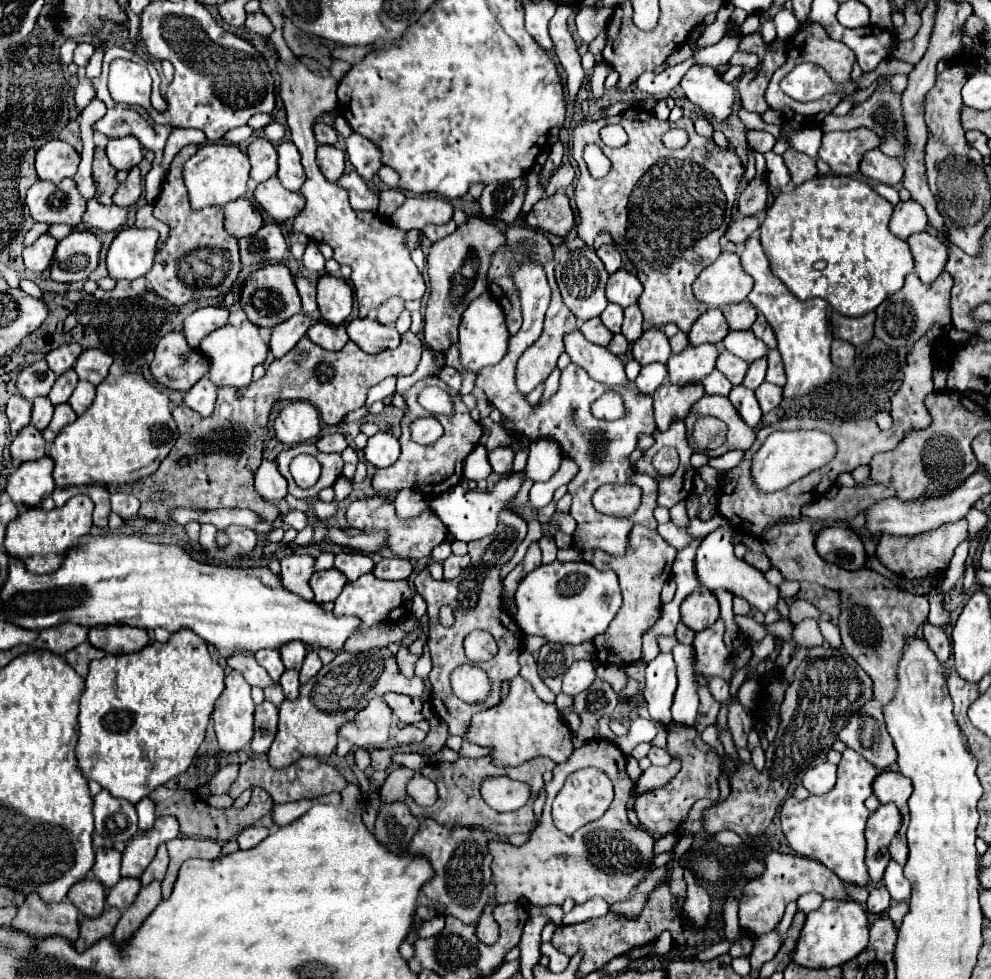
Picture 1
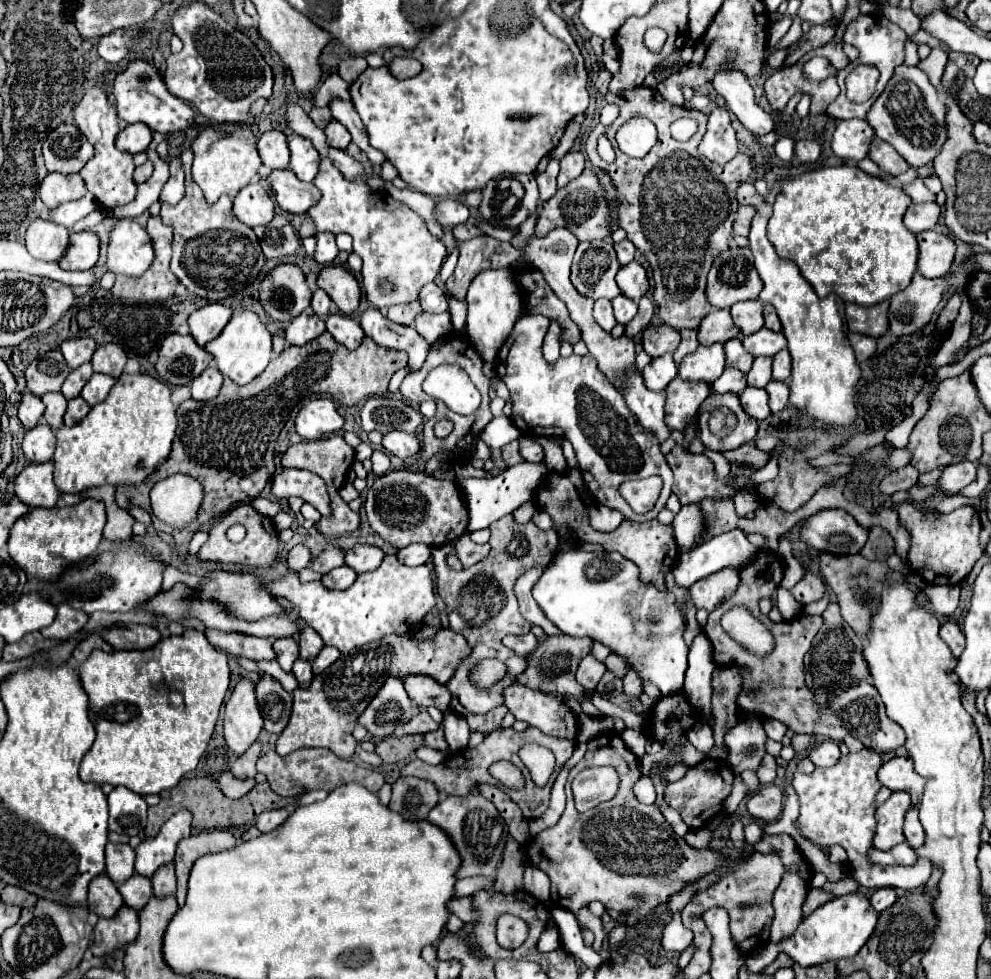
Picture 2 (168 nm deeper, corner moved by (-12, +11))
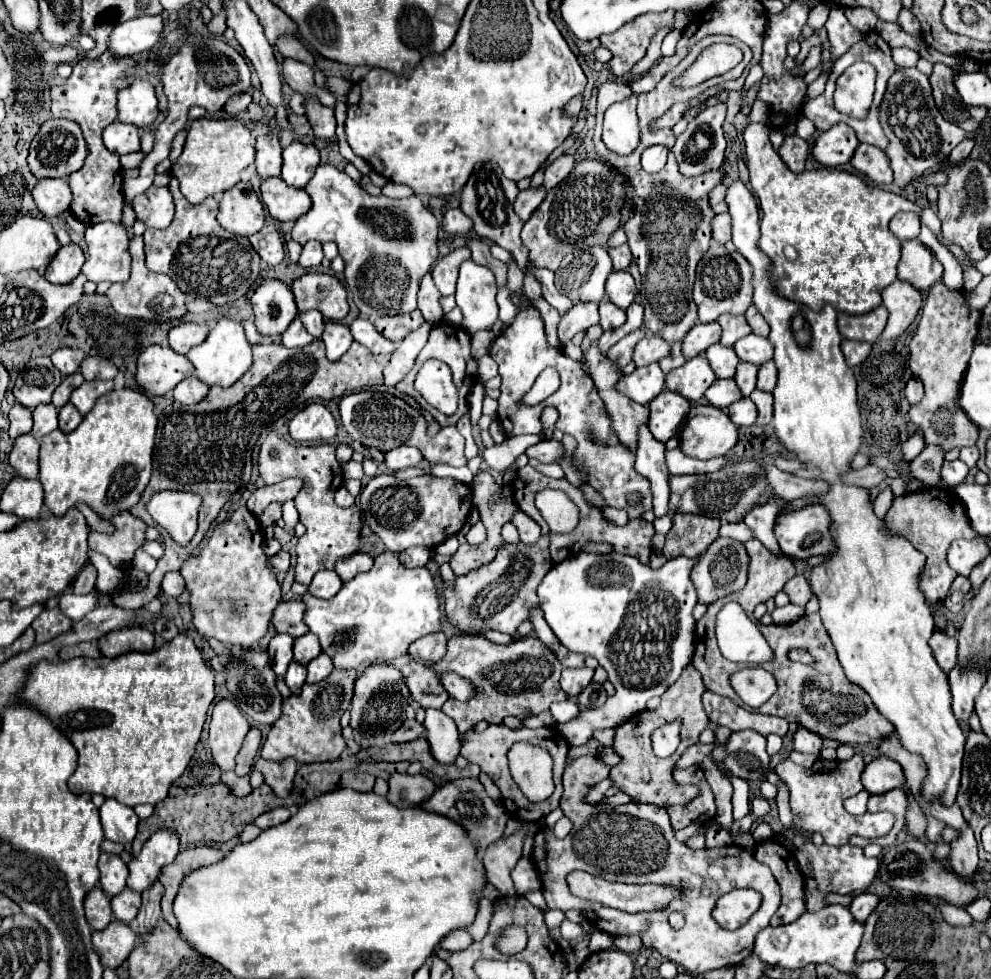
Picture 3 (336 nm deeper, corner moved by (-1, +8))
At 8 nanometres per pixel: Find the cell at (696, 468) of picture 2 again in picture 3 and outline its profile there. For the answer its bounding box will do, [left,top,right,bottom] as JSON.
[670,461,774,523]

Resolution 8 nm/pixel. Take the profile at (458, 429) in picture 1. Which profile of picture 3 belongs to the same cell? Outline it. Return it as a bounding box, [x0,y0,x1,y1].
[398,323,478,425]

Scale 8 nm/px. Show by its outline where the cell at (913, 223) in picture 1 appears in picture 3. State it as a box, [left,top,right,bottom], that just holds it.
[890,213,920,239]

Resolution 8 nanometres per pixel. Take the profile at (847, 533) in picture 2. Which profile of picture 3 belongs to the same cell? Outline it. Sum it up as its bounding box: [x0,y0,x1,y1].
[774,505,832,559]

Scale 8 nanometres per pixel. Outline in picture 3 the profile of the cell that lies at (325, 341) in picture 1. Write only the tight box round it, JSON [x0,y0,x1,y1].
[322,321,354,361]

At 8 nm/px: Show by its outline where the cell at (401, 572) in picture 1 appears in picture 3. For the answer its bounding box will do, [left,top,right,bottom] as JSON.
[398,547,432,567]

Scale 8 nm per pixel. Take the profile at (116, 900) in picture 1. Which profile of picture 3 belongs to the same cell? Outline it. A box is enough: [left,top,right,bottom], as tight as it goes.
[112,889,140,923]

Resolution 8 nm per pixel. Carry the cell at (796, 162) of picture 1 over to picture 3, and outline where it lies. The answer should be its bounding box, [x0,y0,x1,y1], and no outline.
[778,133,808,173]

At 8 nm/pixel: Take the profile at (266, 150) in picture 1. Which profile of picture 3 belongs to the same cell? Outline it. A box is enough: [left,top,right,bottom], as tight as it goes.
[256,133,282,179]

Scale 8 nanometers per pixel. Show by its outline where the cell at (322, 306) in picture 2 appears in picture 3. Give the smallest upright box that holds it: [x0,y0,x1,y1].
[298,311,324,339]

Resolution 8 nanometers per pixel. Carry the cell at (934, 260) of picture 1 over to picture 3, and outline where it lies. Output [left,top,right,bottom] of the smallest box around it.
[898,239,942,291]

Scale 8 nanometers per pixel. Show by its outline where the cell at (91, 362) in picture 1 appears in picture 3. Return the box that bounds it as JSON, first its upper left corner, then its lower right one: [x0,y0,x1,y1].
[80,357,118,381]

